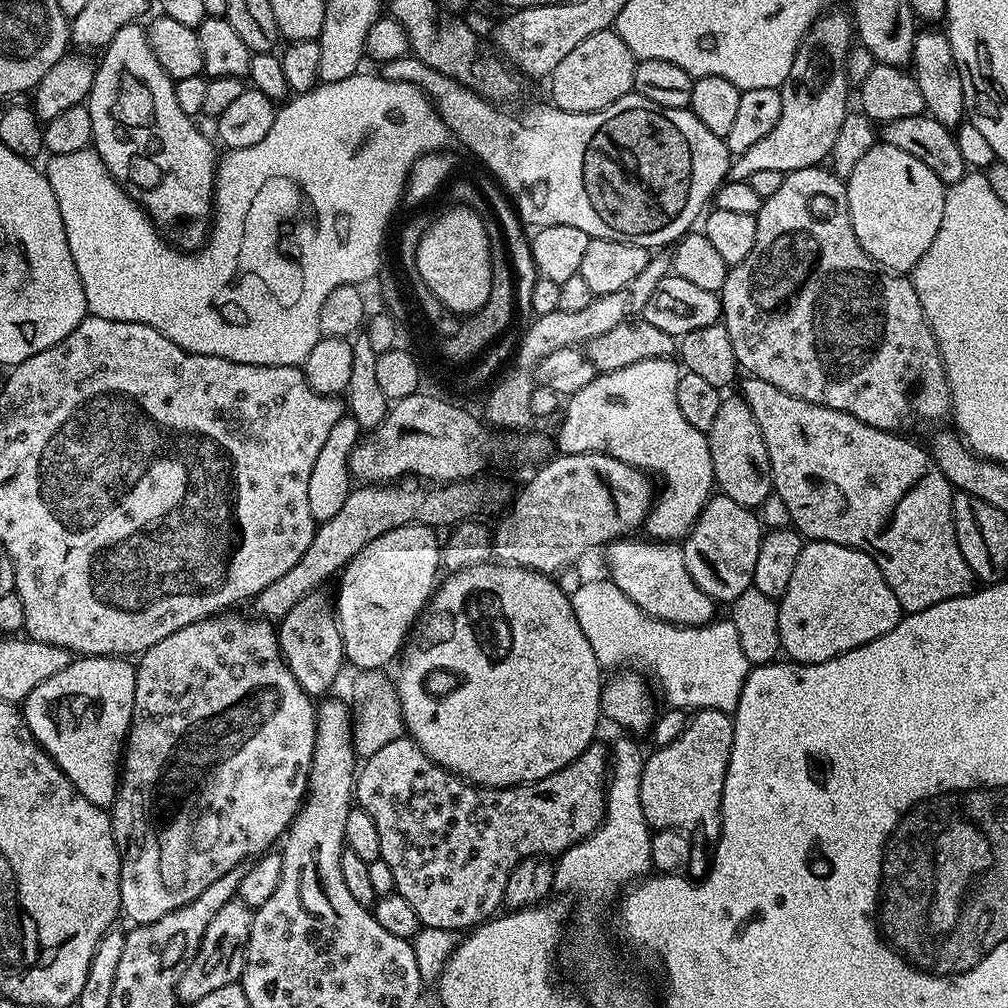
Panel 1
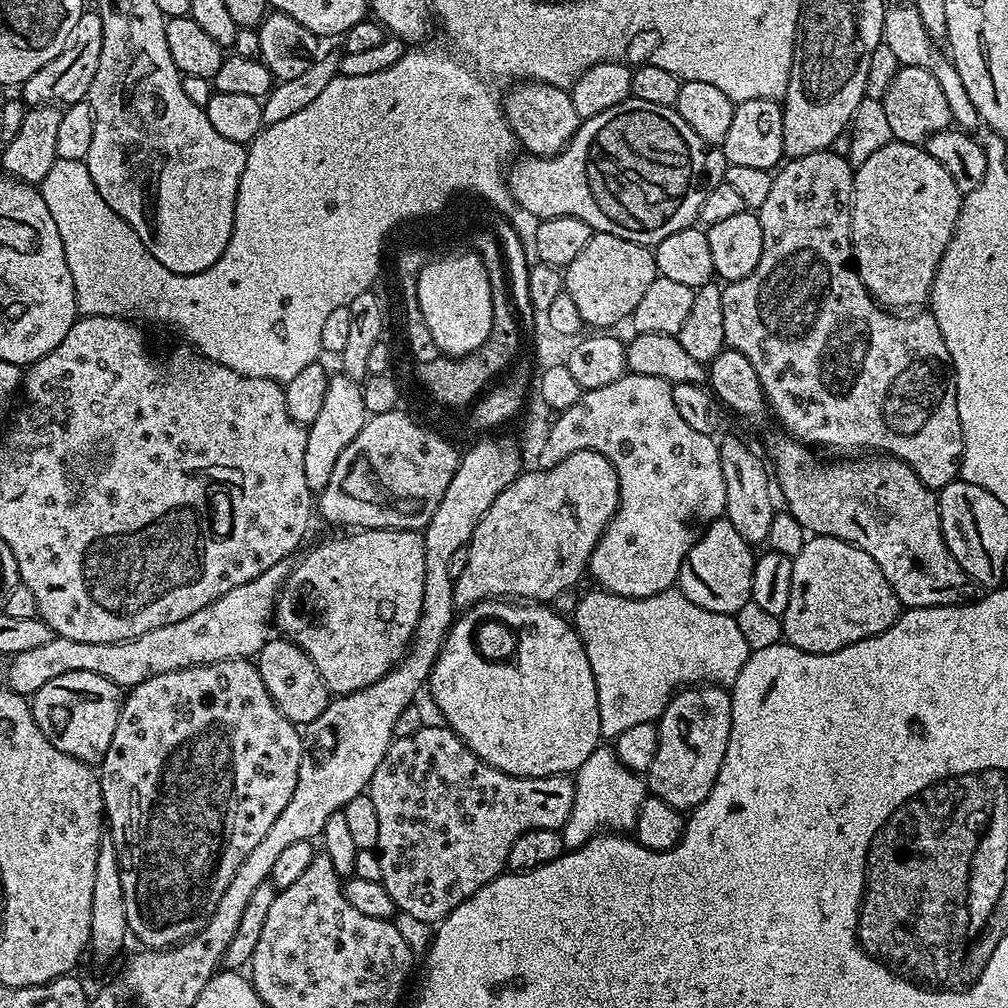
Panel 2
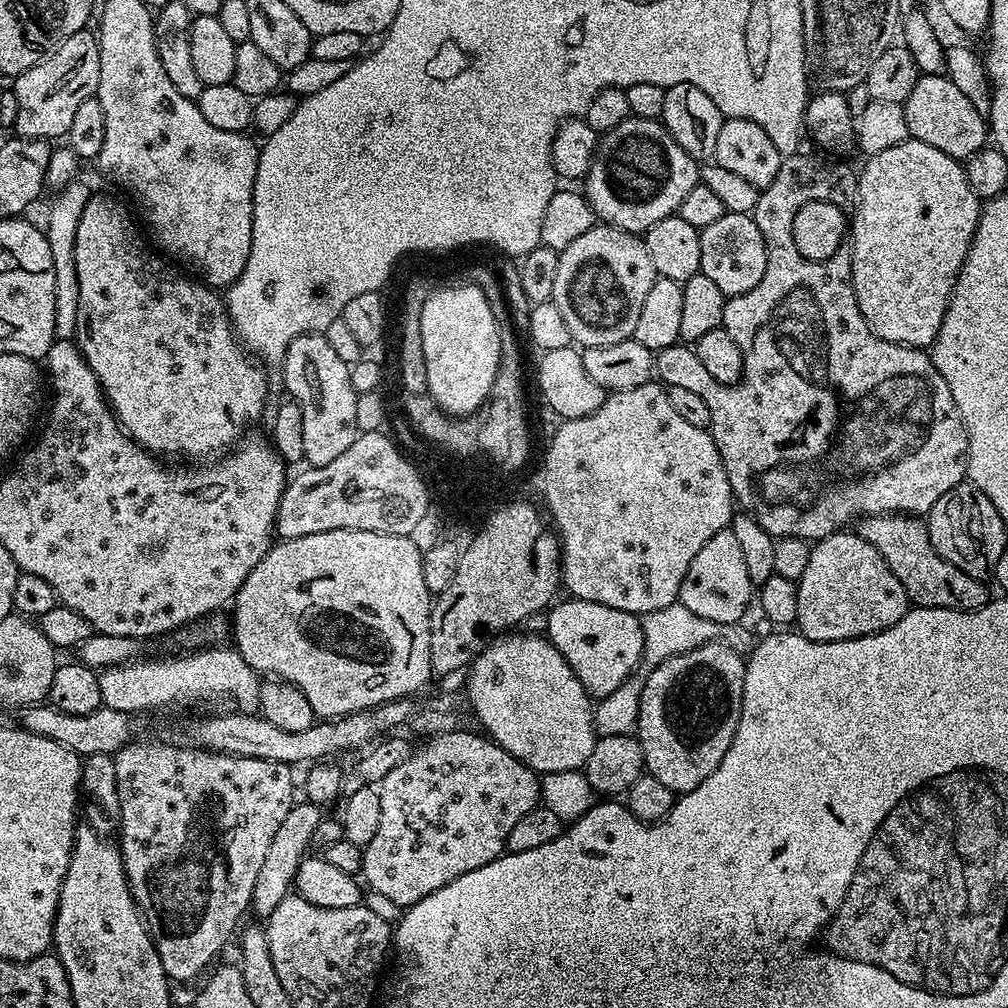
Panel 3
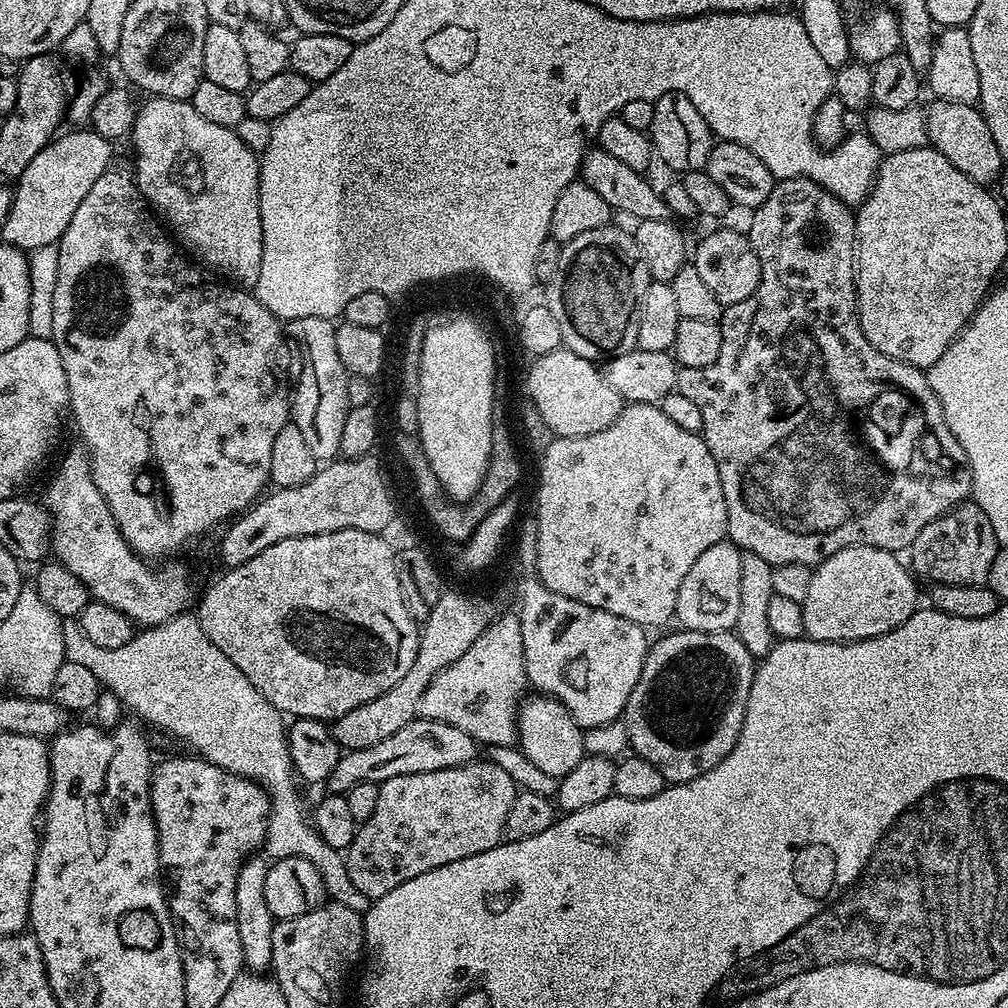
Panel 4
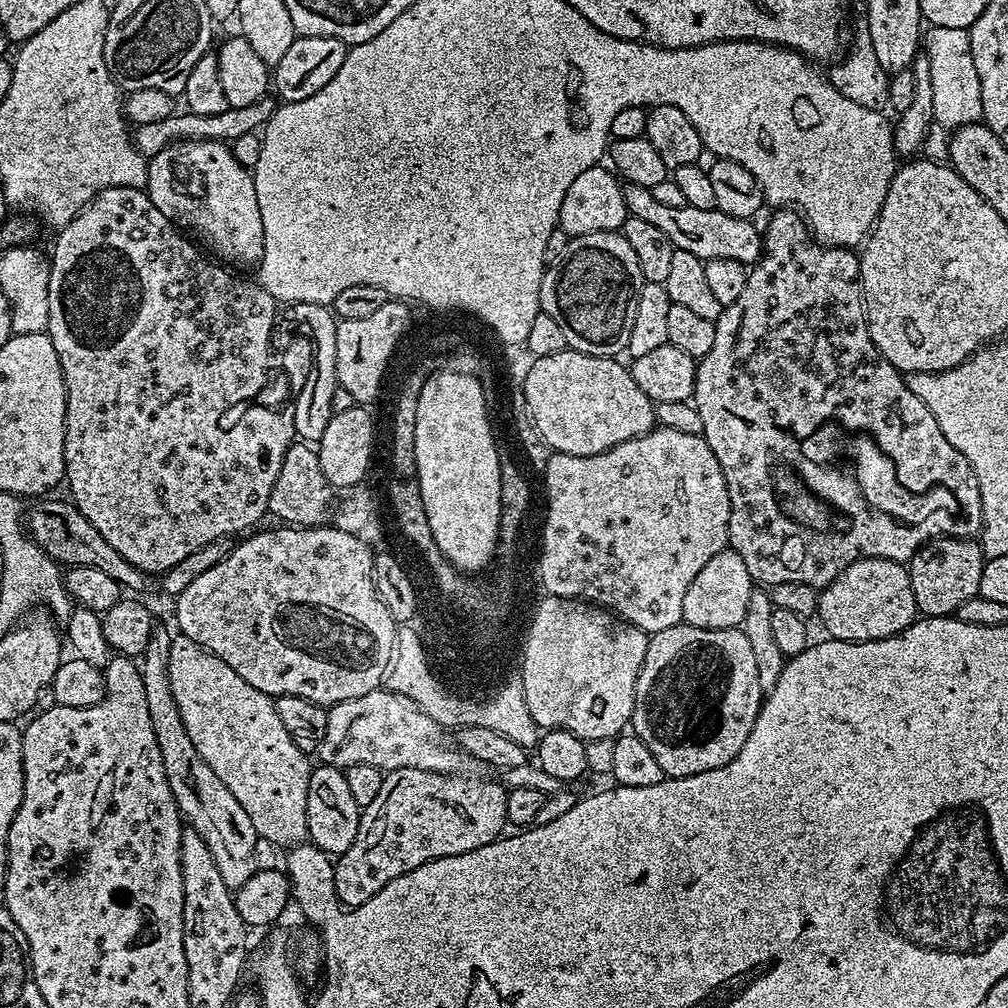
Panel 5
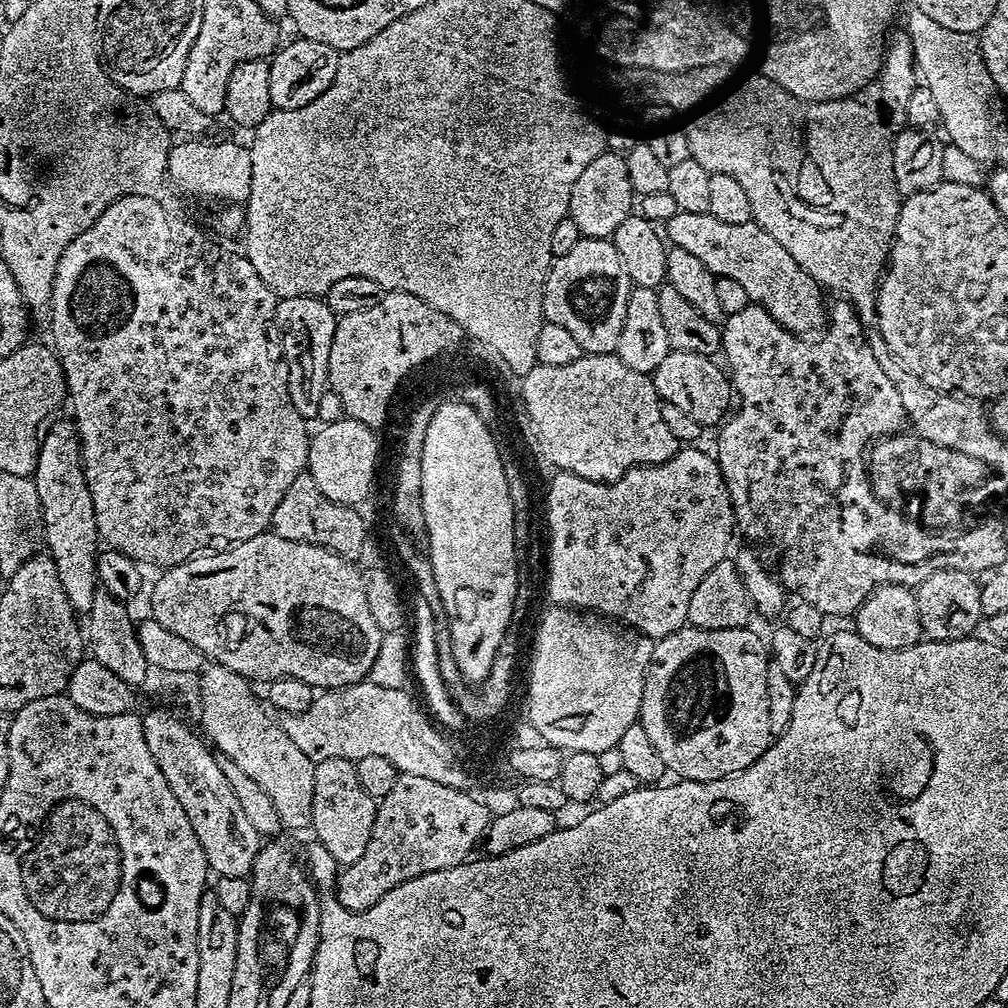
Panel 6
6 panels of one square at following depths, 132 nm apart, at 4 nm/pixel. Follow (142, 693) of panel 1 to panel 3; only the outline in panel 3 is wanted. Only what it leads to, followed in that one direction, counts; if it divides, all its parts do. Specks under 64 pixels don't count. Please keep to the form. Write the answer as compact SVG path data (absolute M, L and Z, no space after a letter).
M159 738L139 740L127 744L114 756L117 768L118 797L121 803L118 847L124 857L124 873L128 875L128 885L132 896L140 908L140 914L144 918L144 925L148 927L148 933L152 935L152 941L158 950L158 958L162 958L162 970L166 970L169 981L196 979L199 981L205 975L204 967L227 946L232 931L234 931L234 936L237 929L241 927L240 919L243 918L244 911L246 913L249 911L254 894L254 882L258 882L258 870L265 861L266 852L270 847L270 842L273 841L274 834L278 831L278 826L281 826L282 820L286 818L286 814L290 813L294 805L292 795L298 792L298 784L297 781L296 784L292 781L293 769L282 762L270 762L262 758L246 756L230 756L227 752L209 752L205 748L181 746L179 743L165 742Z

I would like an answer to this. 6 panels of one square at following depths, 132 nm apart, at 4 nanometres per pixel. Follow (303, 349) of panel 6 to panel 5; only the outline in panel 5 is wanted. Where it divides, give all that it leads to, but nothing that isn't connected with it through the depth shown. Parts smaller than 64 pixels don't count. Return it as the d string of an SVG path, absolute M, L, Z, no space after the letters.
M289 304L288 320L292 324L300 324L304 332L312 332L316 336L316 372L312 372L312 380L308 380L308 388L304 388L304 396L300 396L300 408L294 409L294 426L296 435L304 442L318 442L322 434L326 434L326 426L330 426L332 407L330 402L334 399L336 383L336 355L334 354L334 342L336 341L337 317L327 304Z

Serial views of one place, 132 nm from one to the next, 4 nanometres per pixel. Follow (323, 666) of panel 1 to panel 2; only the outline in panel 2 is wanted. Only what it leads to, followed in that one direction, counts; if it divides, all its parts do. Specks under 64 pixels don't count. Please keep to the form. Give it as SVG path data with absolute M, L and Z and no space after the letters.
M269 638L266 646L262 646L260 655L254 663L258 674L262 674L262 682L270 694L270 698L297 726L307 726L326 710L330 693L326 682L322 682L322 674L318 674L318 666L309 658L294 641L287 638Z

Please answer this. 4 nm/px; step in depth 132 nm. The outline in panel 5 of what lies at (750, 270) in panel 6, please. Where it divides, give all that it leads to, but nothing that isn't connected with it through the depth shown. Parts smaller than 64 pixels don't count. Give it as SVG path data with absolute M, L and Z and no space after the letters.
M633 184L625 187L624 197L629 216L652 223L656 229L662 230L662 234L666 234L666 238L670 238L673 248L690 250L690 254L698 254L700 260L730 258L742 265L751 266L762 255L762 232L759 227L755 228L752 225L751 219L734 218L730 214L721 212L719 208L694 210L689 207L662 206L662 202L655 200L650 188Z

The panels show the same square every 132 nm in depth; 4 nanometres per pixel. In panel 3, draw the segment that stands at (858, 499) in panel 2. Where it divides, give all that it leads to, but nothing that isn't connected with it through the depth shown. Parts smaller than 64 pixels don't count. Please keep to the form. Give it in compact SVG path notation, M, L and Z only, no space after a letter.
M885 514L883 516L866 516L859 521L858 535L894 570L894 578L902 582L909 601L917 608L949 608L959 612L973 612L989 603L988 584L983 580L970 578L958 566L946 562L934 550L930 542L928 525L923 519L912 514Z

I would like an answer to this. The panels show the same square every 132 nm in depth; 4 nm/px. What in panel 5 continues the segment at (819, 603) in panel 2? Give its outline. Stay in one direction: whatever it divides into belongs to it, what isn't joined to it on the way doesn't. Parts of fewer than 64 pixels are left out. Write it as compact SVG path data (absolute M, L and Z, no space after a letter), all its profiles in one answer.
M866 558L854 562L850 566L846 566L846 570L842 570L842 574L838 574L838 578L834 578L834 582L830 582L819 593L818 596L818 620L824 623L824 628L829 637L833 640L885 640L891 636L898 636L911 628L917 619L916 603L914 602L914 590L910 586L910 578L908 577L908 568L899 560L883 560L882 558Z

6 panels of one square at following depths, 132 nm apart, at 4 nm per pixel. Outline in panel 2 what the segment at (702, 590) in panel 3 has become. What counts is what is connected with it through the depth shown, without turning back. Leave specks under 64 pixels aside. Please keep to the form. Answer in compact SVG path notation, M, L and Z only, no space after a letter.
M721 518L705 528L694 542L692 549L686 554L680 567L678 588L686 598L690 598L690 602L694 602L706 610L735 614L752 599L752 575L755 565L756 556L753 545L748 544L746 538L742 538L742 534L738 534L738 530L734 530L734 526L728 519Z

